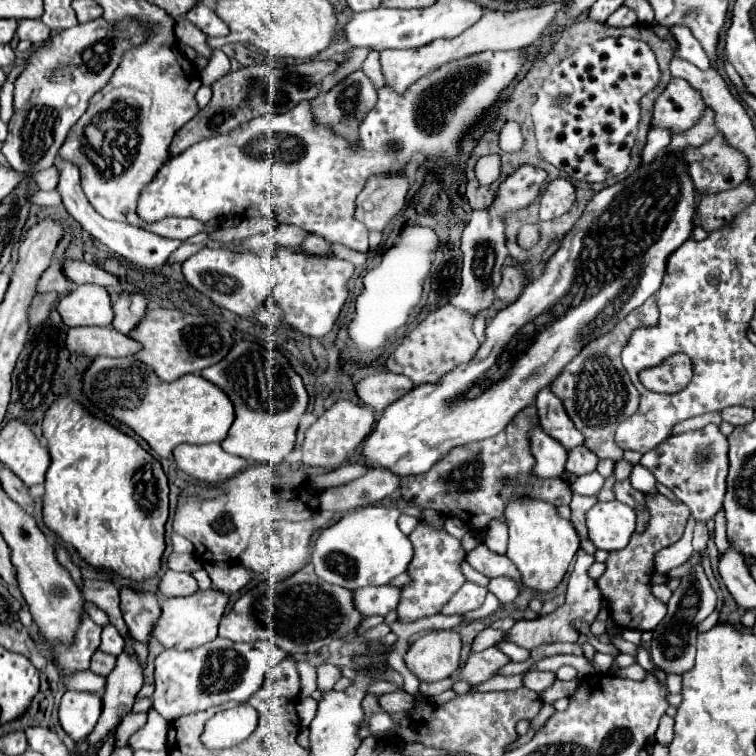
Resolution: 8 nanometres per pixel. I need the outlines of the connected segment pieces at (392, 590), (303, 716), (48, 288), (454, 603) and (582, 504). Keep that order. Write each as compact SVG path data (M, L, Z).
M391 584L381 588L361 588L355 592L357 610L363 616L373 616L373 614L387 616L389 612L397 610L399 600L401 600L401 588Z
M305 698L305 700L297 702L297 714L299 714L299 720L301 720L303 726L311 724L315 710L317 710L317 702L313 698Z
M57 262L51 264L39 278L37 282L37 294L47 294L47 292L57 292L57 294L65 294L69 292L73 286L69 286L69 280L65 280L65 276L61 276L61 268L57 268Z
M465 582L459 592L445 604L445 608L441 610L443 614L465 614L465 612L471 612L475 608L479 608L485 600L485 594L487 594L487 588L481 588L477 584L471 584L471 582Z
M573 494L573 502L571 502L571 522L577 530L577 534L581 538L587 536L587 528L585 528L585 514L589 512L589 508L597 502L595 496L575 496Z

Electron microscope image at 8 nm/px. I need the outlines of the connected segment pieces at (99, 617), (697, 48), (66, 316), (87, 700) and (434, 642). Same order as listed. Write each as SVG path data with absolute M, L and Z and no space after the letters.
M85 602L85 612L87 612L87 616L89 616L89 618L91 618L95 624L99 624L101 628L109 624L109 616L107 616L107 614L105 614L101 608L97 608L95 604Z
M679 24L671 26L671 36L677 42L677 52L675 52L677 58L681 56L681 60L687 60L687 62L695 64L701 70L709 68L707 54L703 52L701 44L697 42L697 38L693 38L693 34L691 34L691 30L687 26L679 26Z
M85 284L57 302L65 326L109 326L113 320L111 300L105 288Z
M65 692L59 706L61 728L75 740L83 740L97 724L101 714L101 696L91 692Z
M455 630L427 632L411 644L405 664L419 682L437 682L449 678L459 668L459 652L461 638Z

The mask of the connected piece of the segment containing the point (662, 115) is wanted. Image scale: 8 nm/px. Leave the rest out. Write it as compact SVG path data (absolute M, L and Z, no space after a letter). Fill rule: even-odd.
M671 78L663 94L655 100L653 126L665 126L671 132L683 132L695 124L705 110L705 104L697 90L685 80Z

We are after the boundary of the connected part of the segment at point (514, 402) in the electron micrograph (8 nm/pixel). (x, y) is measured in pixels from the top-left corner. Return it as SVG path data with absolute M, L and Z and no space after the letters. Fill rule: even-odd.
M681 150L677 152L661 152L653 162L649 164L641 164L629 178L617 182L617 184L611 184L607 188L603 188L601 192L597 192L585 206L579 222L567 232L567 236L561 240L557 252L543 264L543 272L541 276L533 278L525 290L521 292L521 296L509 304L509 308L497 312L497 316L491 320L491 324L487 324L485 328L485 342L479 346L479 350L475 352L475 356L465 362L465 364L459 364L455 366L451 372L447 372L441 380L433 382L433 384L421 384L421 386L415 386L411 392L407 392L403 398L399 398L397 402L393 402L379 418L375 430L369 434L369 440L365 440L365 446L363 446L363 460L371 466L385 466L389 468L391 472L399 474L399 476L409 476L409 474L421 474L425 470L429 470L433 464L437 464L451 448L455 446L463 446L467 442L475 442L475 440L483 440L483 438L489 438L489 436L497 436L501 430L505 430L505 426L523 410L527 408L529 404L535 402L537 394L541 388L547 388L559 374L561 370L577 356L577 352L583 350L585 344L589 344L593 338L599 338L607 332L611 332L615 328L615 324L619 324L629 312L633 312L635 308L639 308L649 296L653 296L657 292L657 288L661 286L663 282L663 276L665 276L665 270L667 270L667 258L685 242L691 238L693 234L693 228L695 228L695 216L697 216L697 204L699 204L699 192L695 190L693 186L693 180L689 176L689 162L687 160L681 160Z

